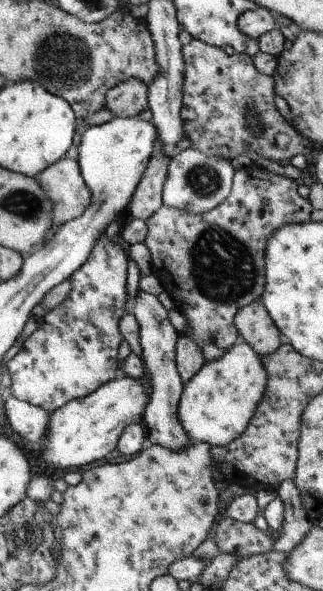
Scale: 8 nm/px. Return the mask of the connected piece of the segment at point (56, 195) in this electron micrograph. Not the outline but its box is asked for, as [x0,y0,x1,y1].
[35,156,92,242]

